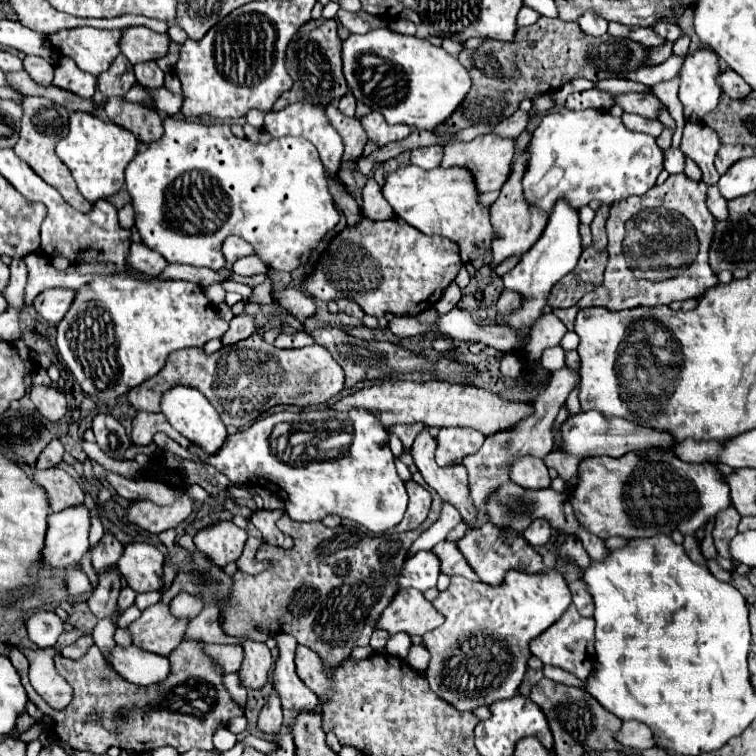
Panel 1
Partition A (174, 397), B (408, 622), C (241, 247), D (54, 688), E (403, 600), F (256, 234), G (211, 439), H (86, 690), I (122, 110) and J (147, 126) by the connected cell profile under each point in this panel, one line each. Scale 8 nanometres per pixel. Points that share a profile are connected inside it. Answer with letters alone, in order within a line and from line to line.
A G
B E
C
D
F
H
I J

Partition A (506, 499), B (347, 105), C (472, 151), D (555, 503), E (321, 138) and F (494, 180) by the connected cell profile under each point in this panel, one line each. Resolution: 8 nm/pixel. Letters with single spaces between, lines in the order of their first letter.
A D
B
C F
E

